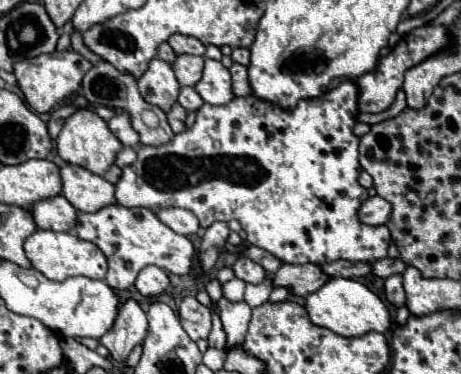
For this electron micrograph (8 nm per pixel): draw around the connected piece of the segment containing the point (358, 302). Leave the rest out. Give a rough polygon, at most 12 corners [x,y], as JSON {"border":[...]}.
{"border":[[330,278],[306,296],[312,324],[340,336],[386,332],[390,314],[364,284]]}

